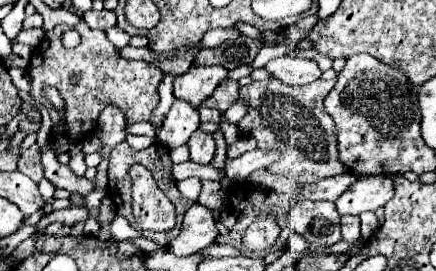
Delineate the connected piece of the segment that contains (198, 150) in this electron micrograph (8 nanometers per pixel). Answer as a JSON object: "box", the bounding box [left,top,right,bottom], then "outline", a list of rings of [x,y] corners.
{"box":[187,129,215,163],"outline":[[[197,129],[191,139],[187,141],[189,151],[191,151],[191,161],[195,163],[211,163],[215,155],[215,139],[213,135]]]}

